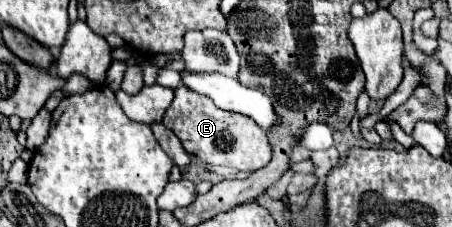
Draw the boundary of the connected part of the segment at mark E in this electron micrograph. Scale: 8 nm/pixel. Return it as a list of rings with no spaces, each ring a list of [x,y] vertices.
[[[184,85],[174,89],[174,101],[166,109],[162,123],[176,133],[188,153],[198,155],[210,165],[226,165],[236,167],[238,171],[252,173],[270,163],[272,145],[264,129],[260,129],[246,115],[230,113],[216,107],[210,99],[206,99],[206,95],[200,95]]]

